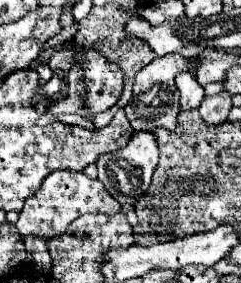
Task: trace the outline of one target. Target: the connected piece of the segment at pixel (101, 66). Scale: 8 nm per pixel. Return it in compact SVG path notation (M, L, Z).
M63 42L55 44L47 50L41 52L37 58L37 64L49 64L49 58L59 52L59 50L71 50L71 64L79 64L83 68L83 84L85 84L85 94L83 94L83 106L87 106L93 114L105 112L107 108L115 106L117 100L121 98L123 92L123 72L117 64L109 62L103 58L97 50L87 48L87 46L75 46L73 42Z

